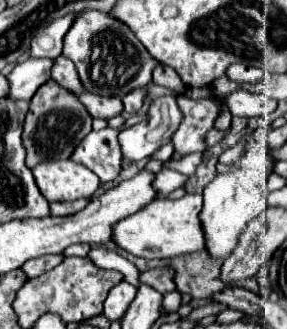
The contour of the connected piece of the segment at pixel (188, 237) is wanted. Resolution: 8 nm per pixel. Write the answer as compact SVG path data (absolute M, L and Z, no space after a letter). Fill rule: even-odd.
M186 193L182 199L176 201L160 197L152 205L148 205L148 209L142 209L140 213L134 213L132 217L116 223L112 239L128 253L144 259L168 259L176 255L204 251L206 243L202 223L198 217L200 209L202 209L202 195L196 193Z

